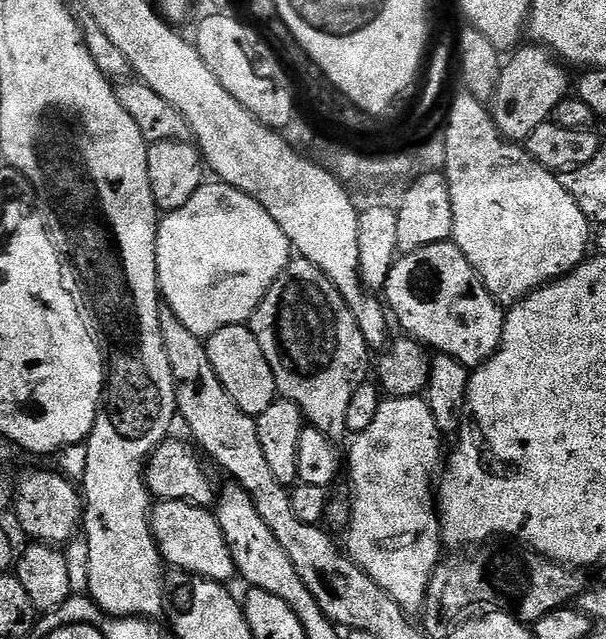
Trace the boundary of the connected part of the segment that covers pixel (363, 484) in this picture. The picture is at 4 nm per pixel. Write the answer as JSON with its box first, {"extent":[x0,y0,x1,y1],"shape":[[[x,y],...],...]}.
{"extent":[345,396,445,615],"shape":[[[422,396],[387,397],[377,410],[373,424],[366,431],[354,434],[352,441],[355,442],[347,453],[351,497],[345,551],[350,560],[407,614],[415,615],[426,604],[432,575],[443,555],[442,522],[437,508],[437,474],[445,461],[444,434],[440,433],[437,419],[433,419],[433,411]]]}

